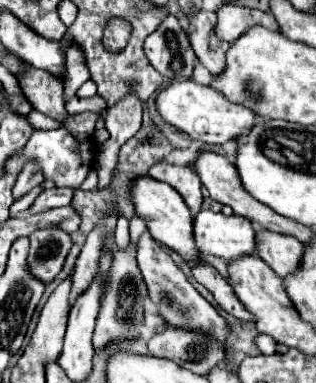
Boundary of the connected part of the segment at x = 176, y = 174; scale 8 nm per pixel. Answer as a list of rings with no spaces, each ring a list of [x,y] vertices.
[[[155,163],[149,169],[149,175],[153,179],[165,181],[173,189],[177,189],[193,215],[201,211],[201,205],[203,205],[201,183],[197,179],[197,173],[191,171],[191,167],[175,167],[175,165],[167,165],[167,163]]]

